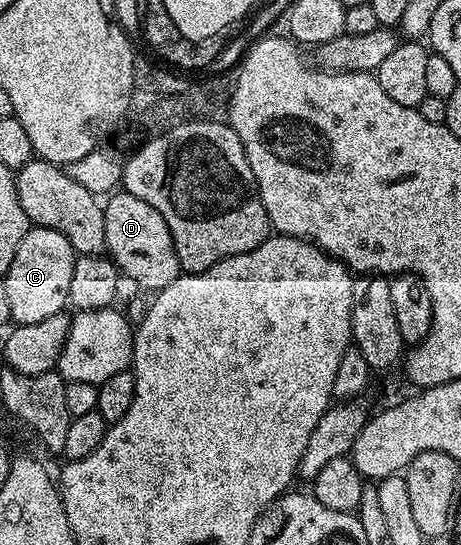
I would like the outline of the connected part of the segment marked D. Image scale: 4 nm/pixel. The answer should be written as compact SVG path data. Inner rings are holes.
M116 191L106 198L103 205L105 219L106 252L109 254L120 274L143 289L158 291L169 287L173 279L181 276L177 251L173 247L173 235L161 219L159 212L145 199Z

